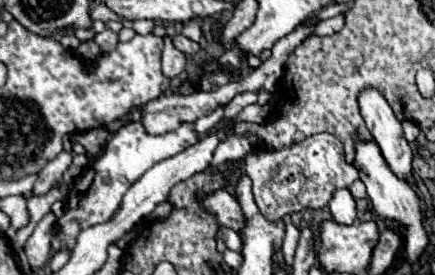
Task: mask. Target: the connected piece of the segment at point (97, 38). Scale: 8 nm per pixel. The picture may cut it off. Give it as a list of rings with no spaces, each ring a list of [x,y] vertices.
[[[105,28],[103,32],[99,32],[99,34],[95,34],[93,36],[93,42],[101,48],[101,54],[107,54],[107,52],[111,52],[111,50],[115,50],[115,46],[117,46],[117,34],[115,32],[111,32],[109,28]]]

